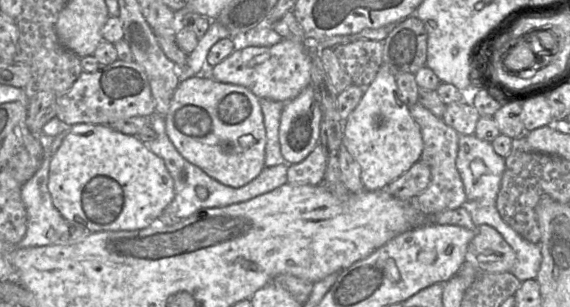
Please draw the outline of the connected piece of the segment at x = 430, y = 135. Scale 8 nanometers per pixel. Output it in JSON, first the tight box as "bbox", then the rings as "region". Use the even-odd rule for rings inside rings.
{"bbox":[409,102,468,215],"region":[[[419,102],[410,106],[409,111],[422,134],[423,151],[420,160],[427,164],[431,171],[428,187],[414,200],[416,206],[427,215],[462,207],[468,199],[456,167],[459,134]]]}

